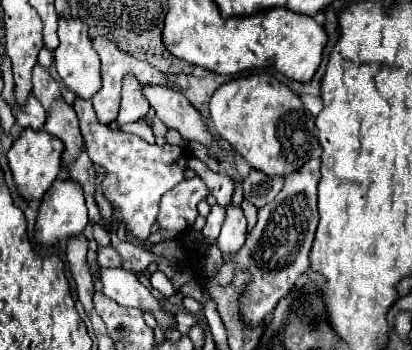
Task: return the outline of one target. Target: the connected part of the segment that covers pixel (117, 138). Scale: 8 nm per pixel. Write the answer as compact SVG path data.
M76 97L72 107L80 119L80 131L90 159L106 171L102 181L104 197L112 209L118 209L118 221L126 225L126 233L132 233L138 239L146 239L150 235L150 227L156 221L162 195L184 179L188 155L176 145L166 143L158 147L156 143L148 143L134 133L124 133L110 125L102 125L96 119L90 99Z

